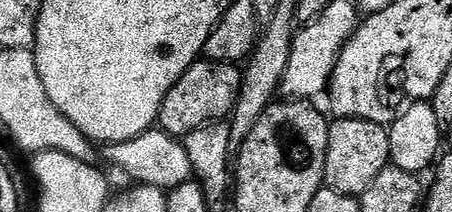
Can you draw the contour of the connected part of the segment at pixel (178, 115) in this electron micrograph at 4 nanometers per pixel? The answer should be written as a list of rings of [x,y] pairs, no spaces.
[[[200,60],[193,63],[181,76],[181,80],[177,80],[173,88],[169,88],[159,109],[158,129],[171,135],[172,138],[182,140],[189,132],[207,125],[208,122],[226,119],[235,109],[241,92],[242,79],[243,70],[230,62]]]

